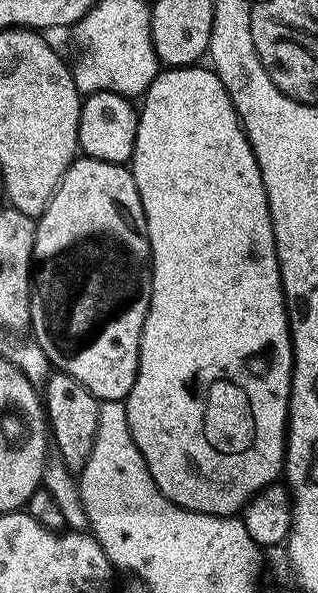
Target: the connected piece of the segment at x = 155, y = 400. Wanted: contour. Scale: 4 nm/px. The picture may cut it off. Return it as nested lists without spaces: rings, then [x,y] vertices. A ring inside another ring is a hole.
[[[205,65],[161,69],[144,91],[145,104],[139,107],[131,170],[139,189],[139,201],[143,201],[153,276],[151,301],[141,330],[141,352],[135,385],[131,385],[131,393],[123,402],[127,409],[127,425],[131,429],[131,437],[139,453],[143,453],[143,461],[163,497],[188,511],[233,517],[264,487],[278,482],[282,474],[293,376],[293,338],[289,336],[289,314],[285,308],[271,209],[267,205],[267,189],[263,189],[263,177],[259,173],[257,158],[241,128],[241,119],[223,81],[216,71],[201,66]]]

